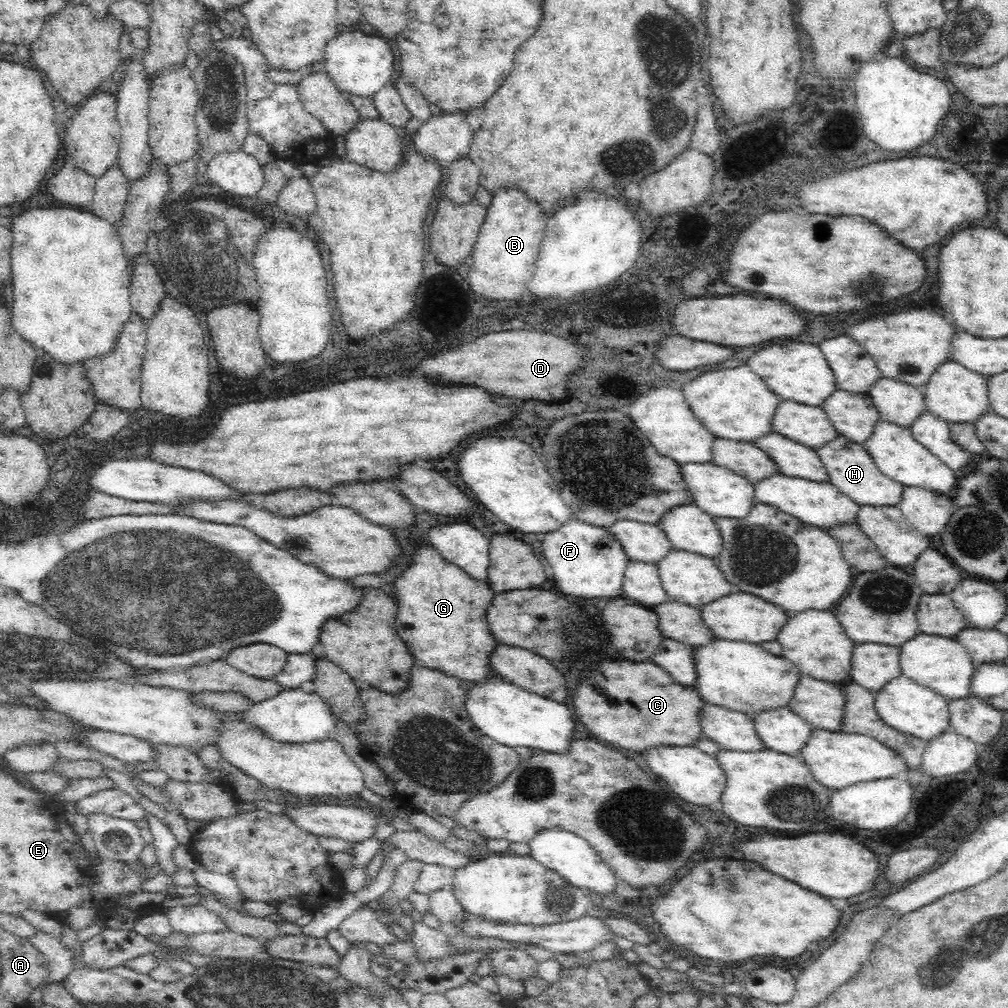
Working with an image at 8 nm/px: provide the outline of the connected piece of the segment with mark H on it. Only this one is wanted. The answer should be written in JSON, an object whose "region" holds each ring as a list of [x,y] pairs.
{"region":[[[838,435],[834,440],[814,446],[812,449],[816,451],[816,455],[824,465],[828,474],[828,482],[832,483],[842,495],[850,498],[852,502],[860,506],[894,506],[900,502],[900,496],[902,496],[905,486],[884,477],[863,444],[852,442]]]}

